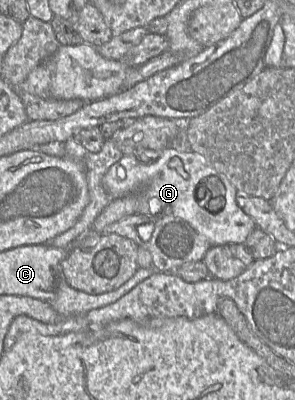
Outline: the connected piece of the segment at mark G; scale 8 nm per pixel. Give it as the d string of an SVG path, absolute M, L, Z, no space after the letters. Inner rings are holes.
M168 146L161 152L147 150L140 156L140 159L134 155L123 155L104 174L102 185L110 199L135 195L138 199L137 214L152 215L156 218L173 215L184 220L199 235L203 236L210 246L244 244L251 231L257 227L254 220L238 206L237 190L228 178L209 165L199 154L192 151L181 152ZM210 195L216 200L223 201L223 207L217 212L209 211L214 210L214 202L209 200Z

